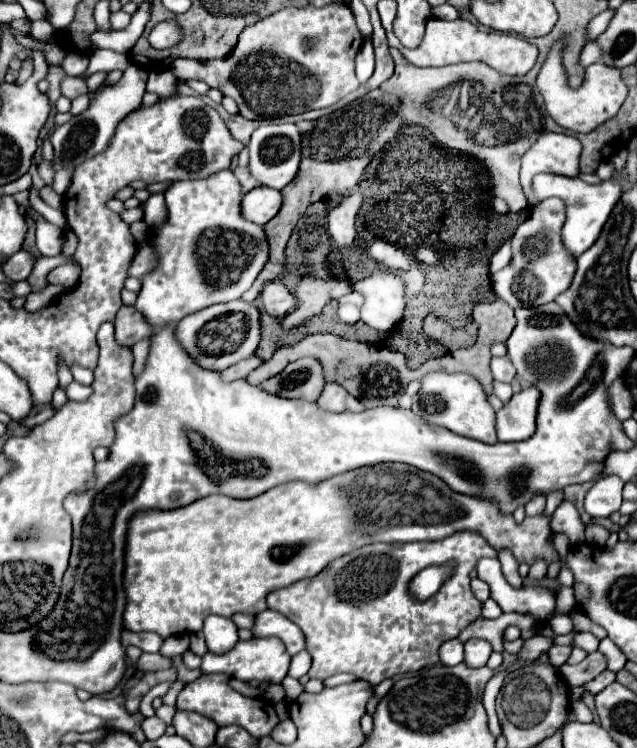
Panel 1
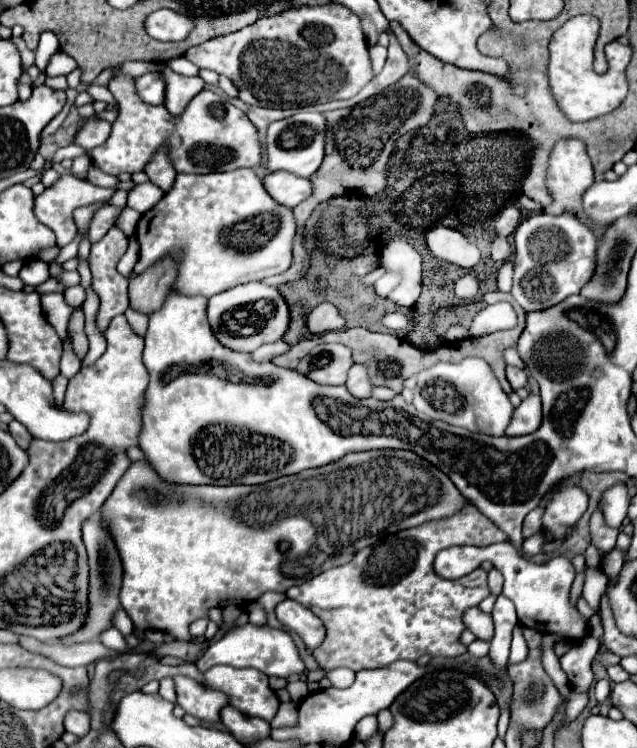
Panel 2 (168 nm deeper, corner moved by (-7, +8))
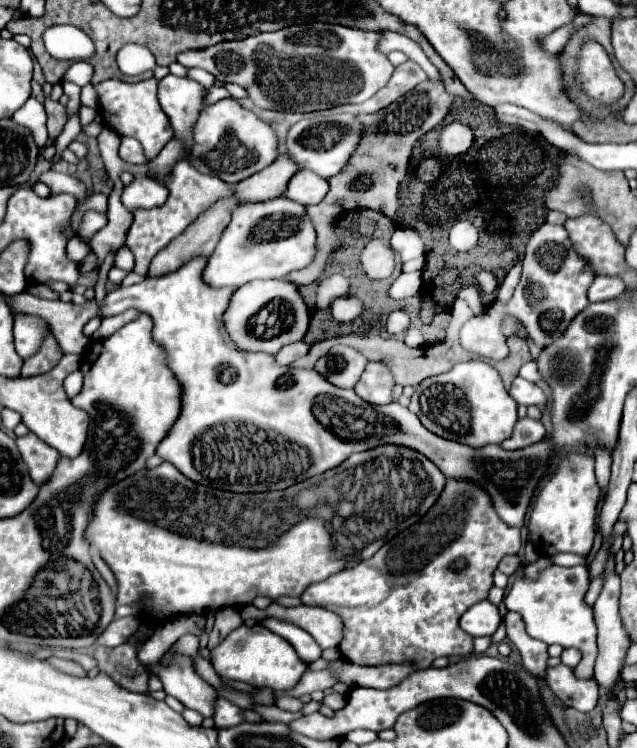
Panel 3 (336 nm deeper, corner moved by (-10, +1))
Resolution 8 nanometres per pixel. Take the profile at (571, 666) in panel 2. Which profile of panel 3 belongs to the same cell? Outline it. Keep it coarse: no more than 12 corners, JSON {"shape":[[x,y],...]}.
{"shape":[[573,667],[547,669],[549,689],[577,711],[599,699],[595,679],[579,679]]}

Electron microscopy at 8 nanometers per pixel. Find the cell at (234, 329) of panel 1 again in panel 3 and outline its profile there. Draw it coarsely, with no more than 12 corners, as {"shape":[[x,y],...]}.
{"shape":[[251,281],[223,323],[239,349],[275,355],[303,339],[293,283]]}

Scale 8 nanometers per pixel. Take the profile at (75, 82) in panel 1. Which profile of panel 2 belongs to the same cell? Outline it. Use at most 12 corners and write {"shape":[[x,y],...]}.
{"shape":[[90,85],[87,92],[94,101],[117,106],[107,87]]}

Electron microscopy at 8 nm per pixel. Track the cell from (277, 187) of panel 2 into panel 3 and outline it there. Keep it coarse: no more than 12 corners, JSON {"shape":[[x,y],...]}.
{"shape":[[297,171],[283,197],[319,203],[329,183],[313,171]]}

